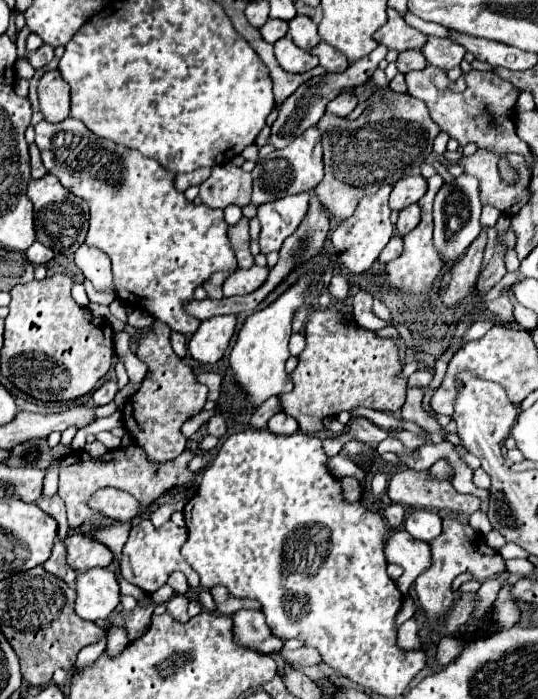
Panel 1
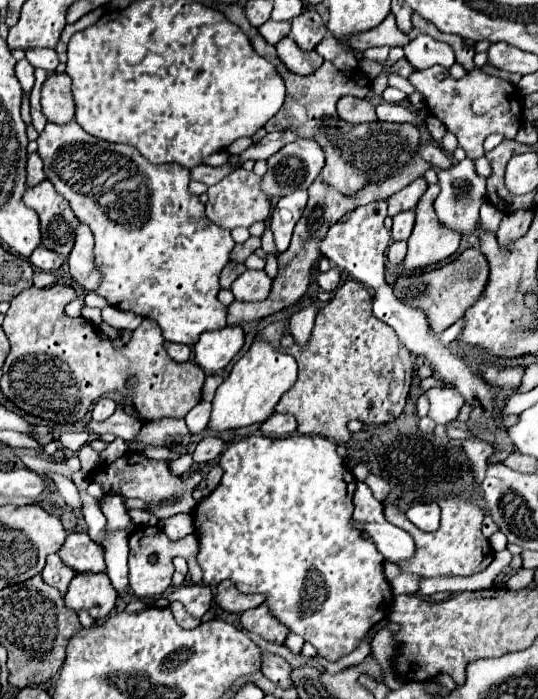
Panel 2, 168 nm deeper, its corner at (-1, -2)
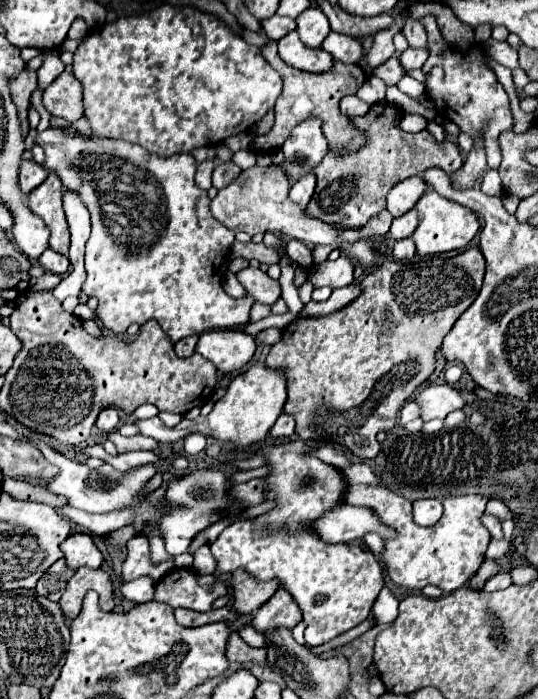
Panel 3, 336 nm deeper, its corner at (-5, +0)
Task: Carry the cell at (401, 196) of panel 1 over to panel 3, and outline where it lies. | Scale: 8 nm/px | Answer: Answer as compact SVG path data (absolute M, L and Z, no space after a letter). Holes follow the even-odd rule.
M412 176L408 180L398 182L390 192L388 192L388 204L386 210L392 216L402 216L408 210L412 210L416 206L416 202L420 200L420 196L426 192L428 184L420 178L420 176Z

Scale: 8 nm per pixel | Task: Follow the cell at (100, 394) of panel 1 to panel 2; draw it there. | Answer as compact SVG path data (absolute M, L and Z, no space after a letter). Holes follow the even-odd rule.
M102 398L102 400L94 406L94 410L92 410L92 418L94 418L96 422L106 420L106 418L110 418L110 416L114 414L114 410L116 410L116 402L110 400L110 398Z

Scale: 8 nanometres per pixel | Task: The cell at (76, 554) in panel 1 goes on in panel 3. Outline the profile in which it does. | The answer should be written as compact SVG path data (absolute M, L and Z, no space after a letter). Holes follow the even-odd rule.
M76 532L72 536L68 536L64 542L62 542L62 548L64 552L64 558L66 558L66 564L72 568L72 570L78 570L82 566L88 566L88 568L100 568L104 558L102 558L102 552L96 548L94 540L90 534L84 534L84 532Z

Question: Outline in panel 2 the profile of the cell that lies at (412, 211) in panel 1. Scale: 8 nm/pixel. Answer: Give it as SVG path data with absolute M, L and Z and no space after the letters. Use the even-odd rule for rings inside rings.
M414 210L396 214L392 220L394 220L394 226L390 230L392 238L394 240L408 240L412 234L412 228L414 228Z

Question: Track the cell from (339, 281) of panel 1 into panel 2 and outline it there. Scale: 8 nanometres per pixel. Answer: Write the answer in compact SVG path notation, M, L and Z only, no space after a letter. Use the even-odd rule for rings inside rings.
M330 268L328 272L316 272L316 284L324 290L324 292L334 292L340 284L340 272L338 268Z

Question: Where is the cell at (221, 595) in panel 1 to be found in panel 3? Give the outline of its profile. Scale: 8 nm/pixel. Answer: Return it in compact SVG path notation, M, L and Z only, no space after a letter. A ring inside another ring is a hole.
M236 570L232 574L234 610L240 614L256 612L276 590L278 582L254 582L254 578L248 578L244 570Z

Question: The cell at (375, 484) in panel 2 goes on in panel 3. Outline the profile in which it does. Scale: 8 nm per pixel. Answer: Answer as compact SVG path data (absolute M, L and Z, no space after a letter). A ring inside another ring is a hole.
M364 462L354 464L352 468L346 468L344 474L346 474L346 482L350 482L350 484L382 486L382 480L380 480L380 478L374 474L374 470L372 470L368 464L364 464Z

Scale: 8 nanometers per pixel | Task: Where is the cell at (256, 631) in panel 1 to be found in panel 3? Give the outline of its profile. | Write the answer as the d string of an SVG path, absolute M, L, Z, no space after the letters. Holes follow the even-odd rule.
M278 588L276 594L254 612L252 626L258 632L266 634L276 628L294 628L300 620L302 620L302 614L300 614L294 598L290 598L290 594L286 594L286 590Z

